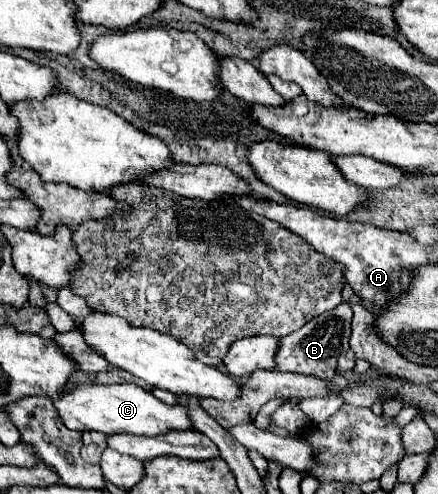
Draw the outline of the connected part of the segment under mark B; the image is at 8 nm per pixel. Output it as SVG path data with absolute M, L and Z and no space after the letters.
M341 303L333 311L327 311L319 315L317 319L309 321L299 331L287 335L281 339L279 351L277 351L277 363L279 371L289 373L307 373L307 375L321 375L325 379L333 379L337 359L341 353L349 351L349 337L351 337L351 319L353 311L351 305Z

